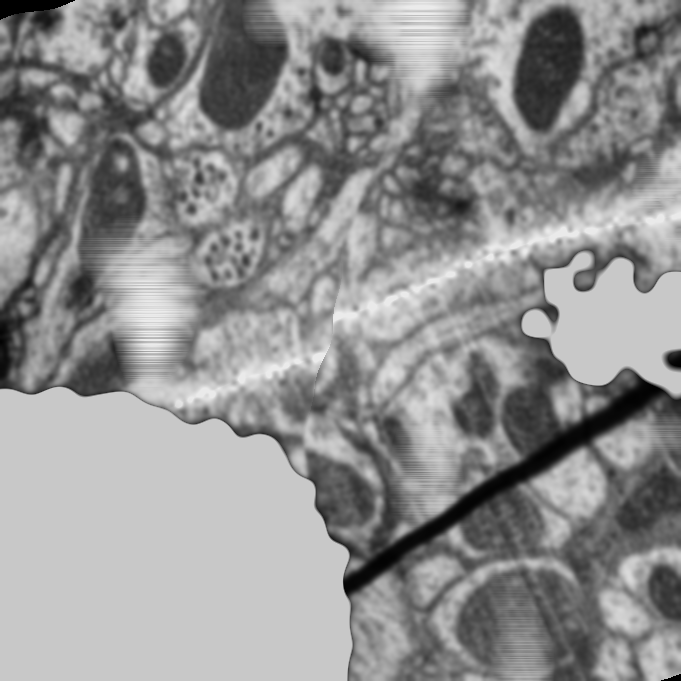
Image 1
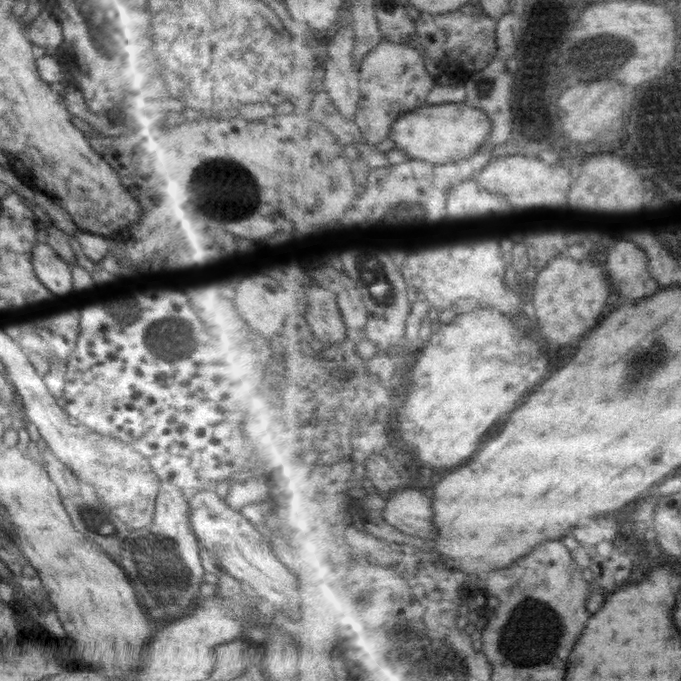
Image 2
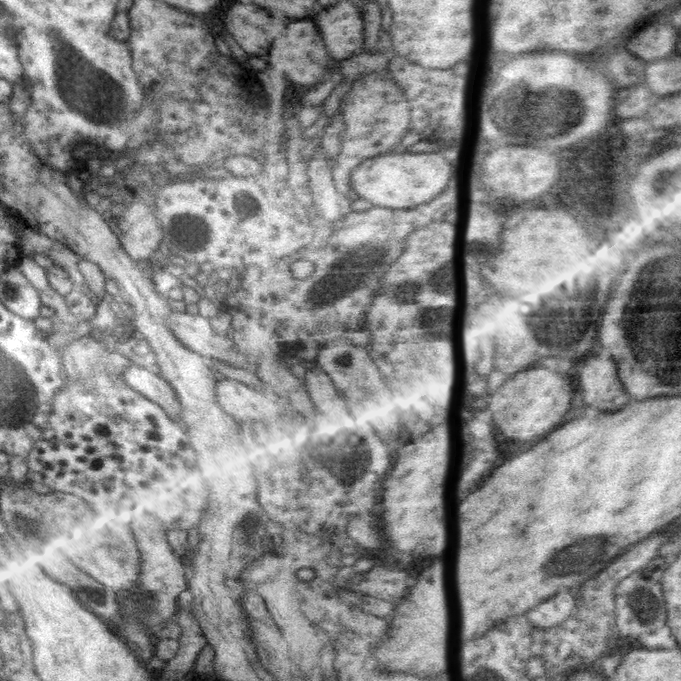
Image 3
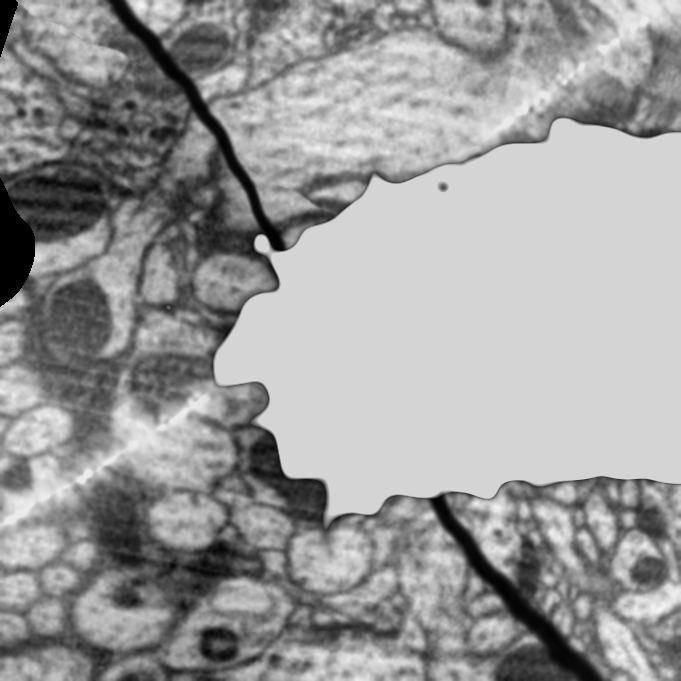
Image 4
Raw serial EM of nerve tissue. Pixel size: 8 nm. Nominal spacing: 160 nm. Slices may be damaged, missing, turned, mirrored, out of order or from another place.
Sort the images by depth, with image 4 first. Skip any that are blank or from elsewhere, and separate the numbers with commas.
4, 1, 3, 2

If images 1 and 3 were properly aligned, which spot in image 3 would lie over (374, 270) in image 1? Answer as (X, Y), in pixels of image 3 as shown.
(257, 348)

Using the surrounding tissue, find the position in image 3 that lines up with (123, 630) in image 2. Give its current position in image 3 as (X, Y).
(97, 676)

